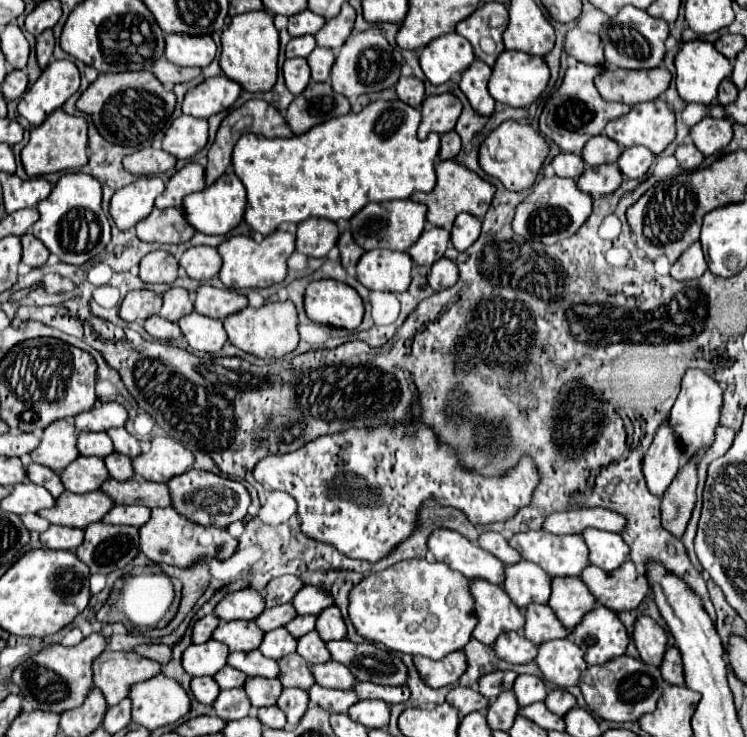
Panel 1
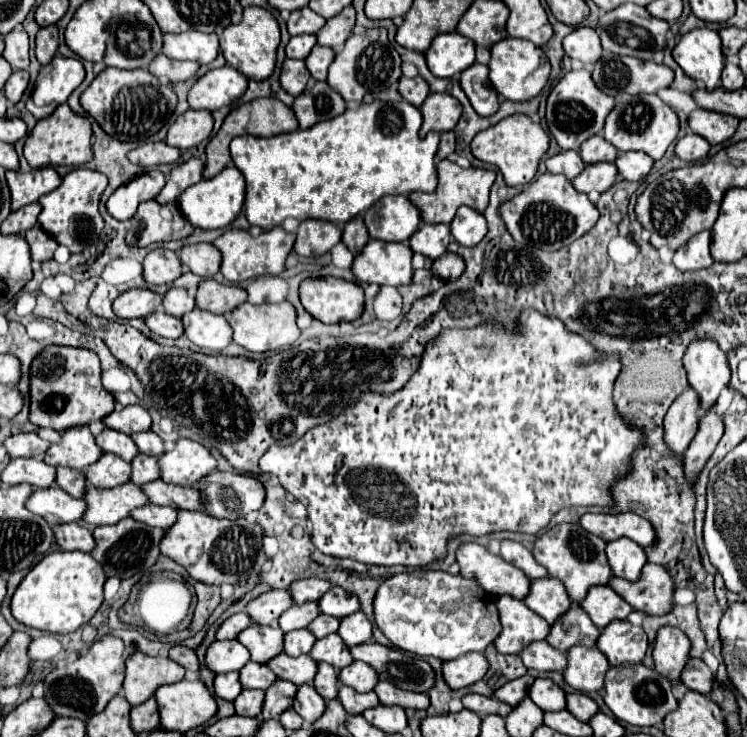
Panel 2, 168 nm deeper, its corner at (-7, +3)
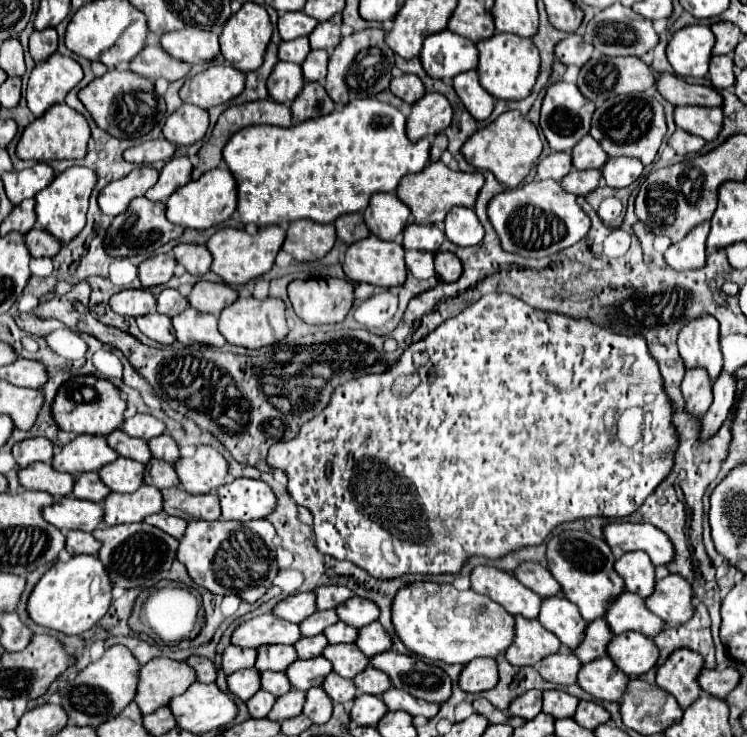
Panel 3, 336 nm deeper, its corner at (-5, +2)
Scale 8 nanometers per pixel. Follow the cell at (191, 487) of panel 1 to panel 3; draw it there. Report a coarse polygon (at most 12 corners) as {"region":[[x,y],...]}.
{"region":[[264,481],[218,489],[222,519],[264,519],[276,497]]}

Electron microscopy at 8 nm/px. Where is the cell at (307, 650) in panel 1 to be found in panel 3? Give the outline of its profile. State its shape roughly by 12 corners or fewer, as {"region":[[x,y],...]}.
{"region":[[352,643],[328,645],[322,653],[340,677],[364,671],[368,657]]}

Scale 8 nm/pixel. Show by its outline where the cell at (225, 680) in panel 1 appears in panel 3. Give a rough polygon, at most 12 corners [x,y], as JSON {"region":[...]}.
{"region":[[262,671],[262,689],[280,697],[292,687],[284,673]]}

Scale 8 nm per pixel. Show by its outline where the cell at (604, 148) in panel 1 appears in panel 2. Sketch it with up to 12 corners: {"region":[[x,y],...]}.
{"region":[[594,136],[580,146],[584,164],[614,162],[618,150]]}

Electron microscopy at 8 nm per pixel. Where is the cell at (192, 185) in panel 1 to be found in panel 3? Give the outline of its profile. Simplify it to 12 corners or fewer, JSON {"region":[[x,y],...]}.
{"region":[[174,157],[146,193],[150,201],[166,201],[190,181],[188,157]]}

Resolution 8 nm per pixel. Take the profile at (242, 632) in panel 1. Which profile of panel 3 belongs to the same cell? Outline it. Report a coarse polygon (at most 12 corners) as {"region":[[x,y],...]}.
{"region":[[292,645],[258,649],[256,669],[284,671],[296,661]]}

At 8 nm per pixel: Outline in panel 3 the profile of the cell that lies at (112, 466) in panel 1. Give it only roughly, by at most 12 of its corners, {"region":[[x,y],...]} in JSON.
{"region":[[148,461],[144,485],[156,489],[176,487],[172,463]]}

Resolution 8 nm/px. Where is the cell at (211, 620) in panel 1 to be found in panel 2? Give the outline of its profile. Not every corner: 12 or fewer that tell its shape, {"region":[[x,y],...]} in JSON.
{"region":[[246,612],[234,614],[220,626],[218,640],[236,640],[254,624]]}

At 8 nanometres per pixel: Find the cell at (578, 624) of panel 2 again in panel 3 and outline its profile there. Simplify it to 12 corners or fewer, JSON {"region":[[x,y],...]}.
{"region":[[604,619],[590,621],[572,653],[582,663],[606,651],[612,631]]}

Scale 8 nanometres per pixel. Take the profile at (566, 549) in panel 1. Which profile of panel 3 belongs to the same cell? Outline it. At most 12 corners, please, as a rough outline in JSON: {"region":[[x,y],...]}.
{"region":[[566,529],[548,571],[586,621],[624,591],[606,541]]}

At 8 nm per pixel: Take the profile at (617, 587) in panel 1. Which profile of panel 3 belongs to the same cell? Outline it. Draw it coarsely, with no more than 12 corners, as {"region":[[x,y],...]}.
{"region":[[670,573],[646,605],[668,625],[694,613],[692,587]]}

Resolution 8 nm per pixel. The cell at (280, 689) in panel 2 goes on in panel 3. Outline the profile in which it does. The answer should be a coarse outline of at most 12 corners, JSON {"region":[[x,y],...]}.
{"region":[[290,689],[276,699],[268,719],[284,721],[302,713],[304,693]]}

